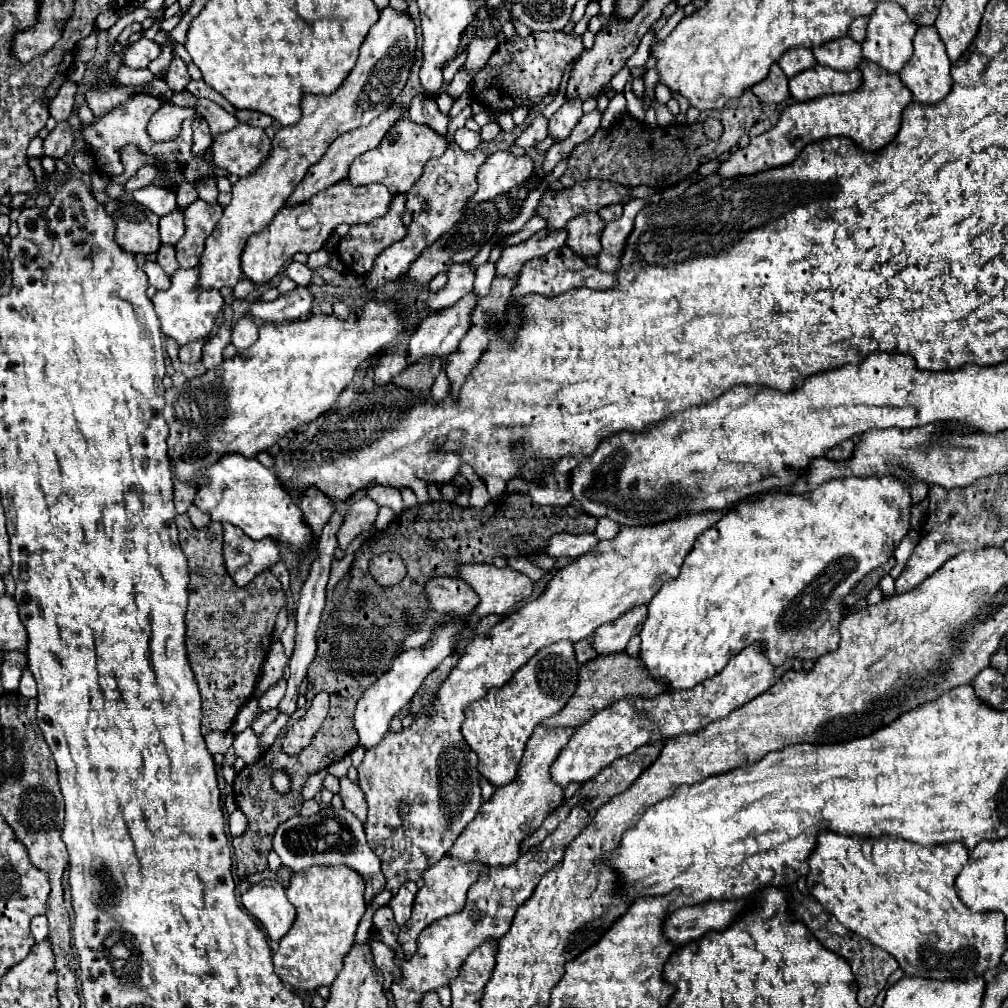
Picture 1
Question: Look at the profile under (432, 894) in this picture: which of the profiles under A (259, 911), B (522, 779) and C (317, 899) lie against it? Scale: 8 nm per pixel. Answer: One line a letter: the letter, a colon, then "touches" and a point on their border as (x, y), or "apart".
A: apart
B: touches (465, 862)
C: apart

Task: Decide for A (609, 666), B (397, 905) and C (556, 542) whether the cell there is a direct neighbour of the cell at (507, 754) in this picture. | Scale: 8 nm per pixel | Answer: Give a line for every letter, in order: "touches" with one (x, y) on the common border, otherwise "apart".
A: touches (568, 699)
B: apart
C: apart

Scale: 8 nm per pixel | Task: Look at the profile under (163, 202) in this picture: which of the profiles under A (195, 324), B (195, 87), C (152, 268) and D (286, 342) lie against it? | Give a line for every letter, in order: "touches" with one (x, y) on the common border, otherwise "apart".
A: apart
B: apart
C: apart
D: apart

